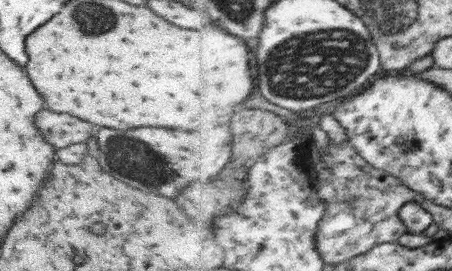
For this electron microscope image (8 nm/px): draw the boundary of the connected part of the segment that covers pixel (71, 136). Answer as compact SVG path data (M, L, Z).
M39 111L34 122L45 141L57 150L73 144L87 143L92 138L91 125L67 113Z

